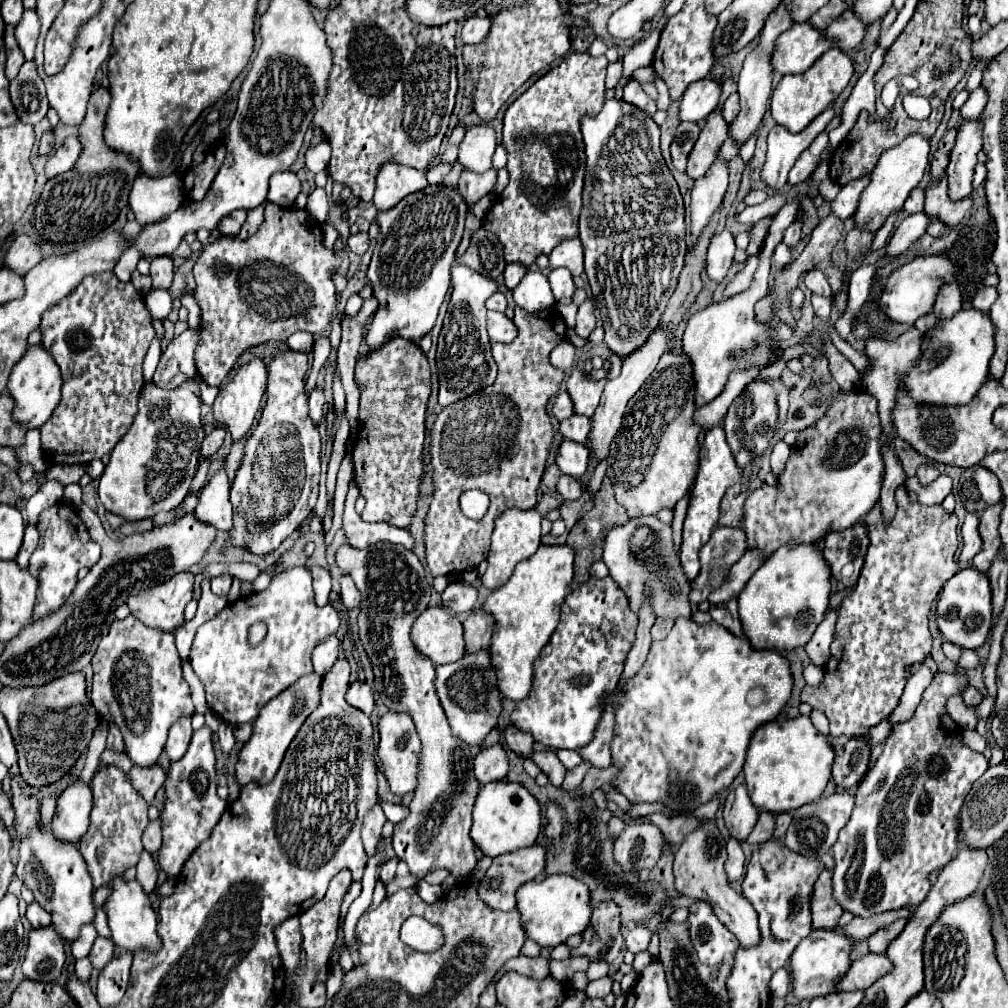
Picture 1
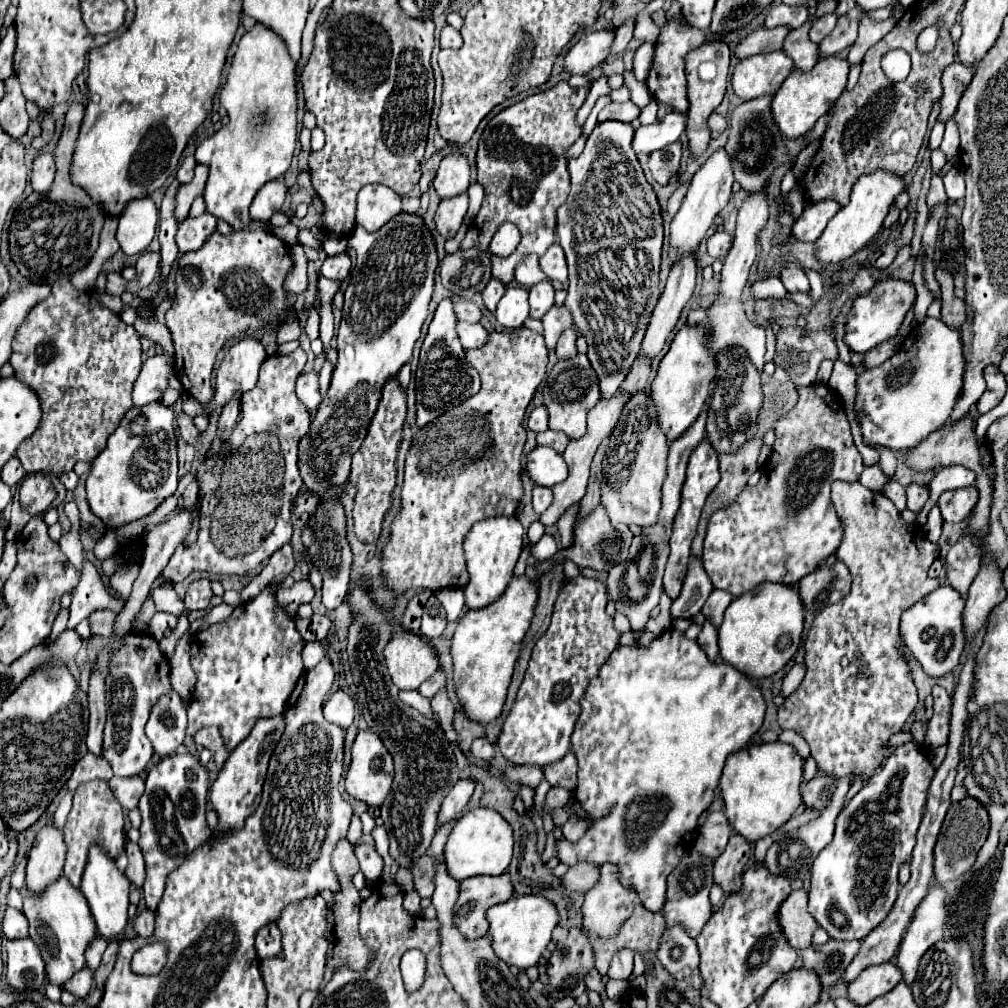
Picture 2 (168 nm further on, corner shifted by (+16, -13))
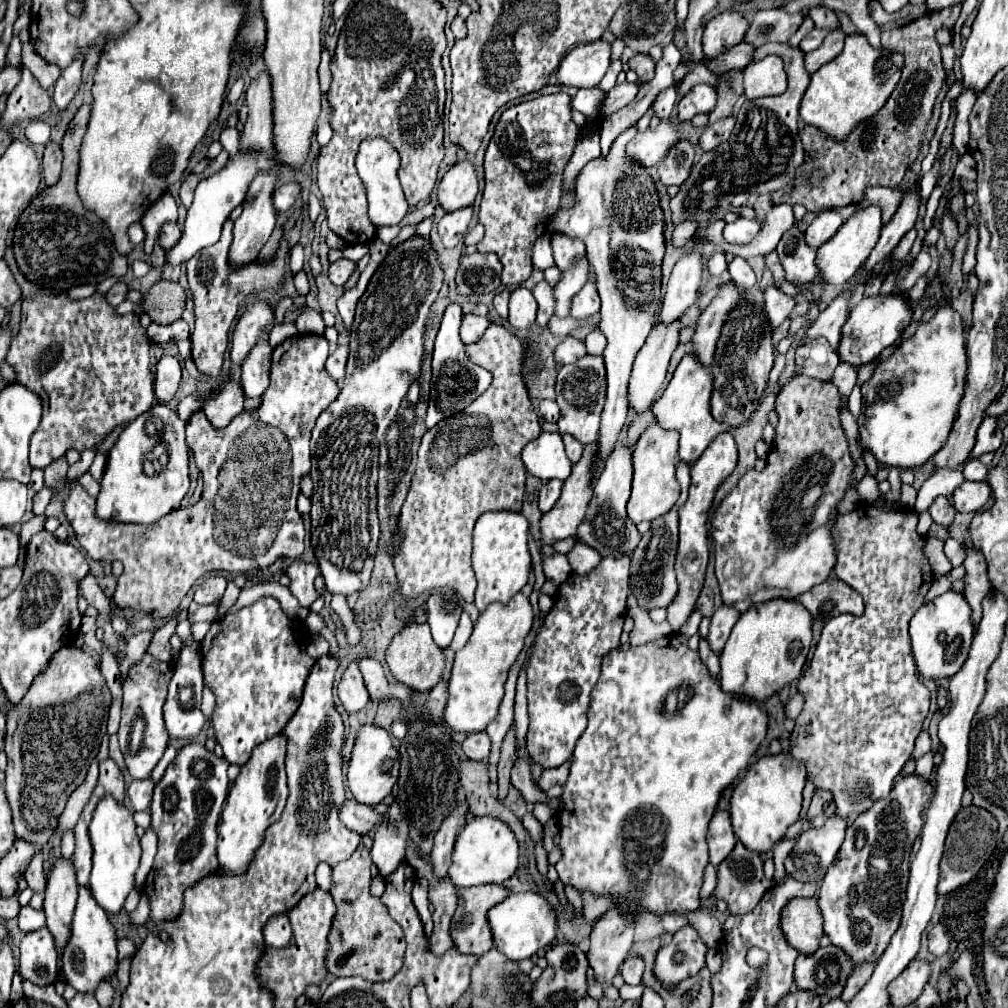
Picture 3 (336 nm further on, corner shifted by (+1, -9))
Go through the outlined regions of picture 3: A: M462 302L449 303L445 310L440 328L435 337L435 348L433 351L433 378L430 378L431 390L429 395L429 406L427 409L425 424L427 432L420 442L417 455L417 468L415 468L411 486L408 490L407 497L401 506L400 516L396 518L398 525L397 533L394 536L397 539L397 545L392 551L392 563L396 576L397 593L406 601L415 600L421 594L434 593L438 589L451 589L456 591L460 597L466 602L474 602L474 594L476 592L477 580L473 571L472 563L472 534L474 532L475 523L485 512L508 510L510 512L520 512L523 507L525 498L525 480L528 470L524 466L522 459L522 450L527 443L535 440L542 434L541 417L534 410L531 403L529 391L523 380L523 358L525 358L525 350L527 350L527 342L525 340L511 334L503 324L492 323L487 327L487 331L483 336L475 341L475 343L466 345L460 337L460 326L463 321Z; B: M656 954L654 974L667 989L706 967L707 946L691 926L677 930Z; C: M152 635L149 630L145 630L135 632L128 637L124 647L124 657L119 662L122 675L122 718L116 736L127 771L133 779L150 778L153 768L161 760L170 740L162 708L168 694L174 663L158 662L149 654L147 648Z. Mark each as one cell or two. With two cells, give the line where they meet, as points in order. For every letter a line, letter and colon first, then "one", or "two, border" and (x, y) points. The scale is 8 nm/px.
A: two, border (466, 345), (467, 357), (481, 365), (492, 376), (490, 385), (465, 407), (428, 429)
B: one
C: two, border (146, 650), (129, 669), (127, 677), (122, 681)

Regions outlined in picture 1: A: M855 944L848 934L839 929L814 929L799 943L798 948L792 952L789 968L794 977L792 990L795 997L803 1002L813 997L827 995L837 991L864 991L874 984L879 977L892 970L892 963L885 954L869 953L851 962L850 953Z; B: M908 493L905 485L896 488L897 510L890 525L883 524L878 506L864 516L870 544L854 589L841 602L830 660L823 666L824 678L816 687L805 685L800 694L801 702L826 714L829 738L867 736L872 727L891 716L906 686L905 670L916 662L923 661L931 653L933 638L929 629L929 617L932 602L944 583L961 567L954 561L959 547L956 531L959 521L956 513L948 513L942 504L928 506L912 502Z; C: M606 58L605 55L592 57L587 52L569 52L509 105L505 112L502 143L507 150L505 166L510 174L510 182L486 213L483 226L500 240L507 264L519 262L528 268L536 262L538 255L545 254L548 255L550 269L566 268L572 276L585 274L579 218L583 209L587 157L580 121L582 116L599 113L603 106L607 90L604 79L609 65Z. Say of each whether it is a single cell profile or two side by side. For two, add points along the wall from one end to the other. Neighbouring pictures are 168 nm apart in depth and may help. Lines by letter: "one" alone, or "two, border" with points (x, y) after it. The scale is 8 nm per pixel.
A: two, border (851, 962), (835, 985), (837, 990)
B: one
C: two, border (578, 237), (562, 240), (547, 254)

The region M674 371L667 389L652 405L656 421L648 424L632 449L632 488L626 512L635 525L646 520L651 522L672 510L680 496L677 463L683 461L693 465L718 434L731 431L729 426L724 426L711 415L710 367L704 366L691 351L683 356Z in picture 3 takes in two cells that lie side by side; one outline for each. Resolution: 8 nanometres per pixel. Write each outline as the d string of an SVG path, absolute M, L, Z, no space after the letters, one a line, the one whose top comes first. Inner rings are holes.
M691 351L683 356L674 371L667 389L654 401L652 411L663 429L678 432L680 435L678 458L693 465L718 434L731 429L711 415L712 370L710 367L704 366L699 358L695 357L694 351Z
M657 421L648 424L632 449L632 488L626 512L629 519L637 525L642 521L651 522L672 510L680 496L680 484L676 479L678 458L678 432L663 429Z

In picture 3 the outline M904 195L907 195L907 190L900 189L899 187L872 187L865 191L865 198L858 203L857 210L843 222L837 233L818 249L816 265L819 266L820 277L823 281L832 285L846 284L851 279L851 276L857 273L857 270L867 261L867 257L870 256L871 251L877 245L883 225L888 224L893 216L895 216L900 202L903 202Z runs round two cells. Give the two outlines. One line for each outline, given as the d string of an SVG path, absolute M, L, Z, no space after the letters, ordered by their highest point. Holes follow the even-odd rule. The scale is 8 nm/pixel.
M872 187L865 191L865 198L858 203L858 207L867 207L870 204L878 205L882 210L882 223L888 224L903 202L907 190L886 187Z
M878 205L857 207L857 210L843 222L837 233L818 249L816 265L819 266L821 279L832 285L846 284L867 261L867 257L877 245L883 225L882 210Z

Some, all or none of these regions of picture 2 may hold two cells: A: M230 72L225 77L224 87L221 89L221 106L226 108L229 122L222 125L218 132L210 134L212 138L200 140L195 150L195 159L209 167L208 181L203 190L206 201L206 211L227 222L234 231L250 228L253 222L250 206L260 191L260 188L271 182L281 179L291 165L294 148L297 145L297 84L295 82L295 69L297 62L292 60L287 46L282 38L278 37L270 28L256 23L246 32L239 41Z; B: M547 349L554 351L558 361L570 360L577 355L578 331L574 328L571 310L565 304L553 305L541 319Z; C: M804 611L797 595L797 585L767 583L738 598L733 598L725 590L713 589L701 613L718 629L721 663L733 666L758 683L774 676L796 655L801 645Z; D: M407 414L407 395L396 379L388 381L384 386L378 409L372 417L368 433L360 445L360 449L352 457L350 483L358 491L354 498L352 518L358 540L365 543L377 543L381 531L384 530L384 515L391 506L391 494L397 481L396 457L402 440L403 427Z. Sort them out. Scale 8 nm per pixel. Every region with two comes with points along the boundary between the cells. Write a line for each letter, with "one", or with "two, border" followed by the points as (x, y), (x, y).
A: one
B: two, border (573, 328), (568, 327), (558, 337), (555, 349)
C: two, border (733, 598), (727, 605), (718, 628)
D: one

